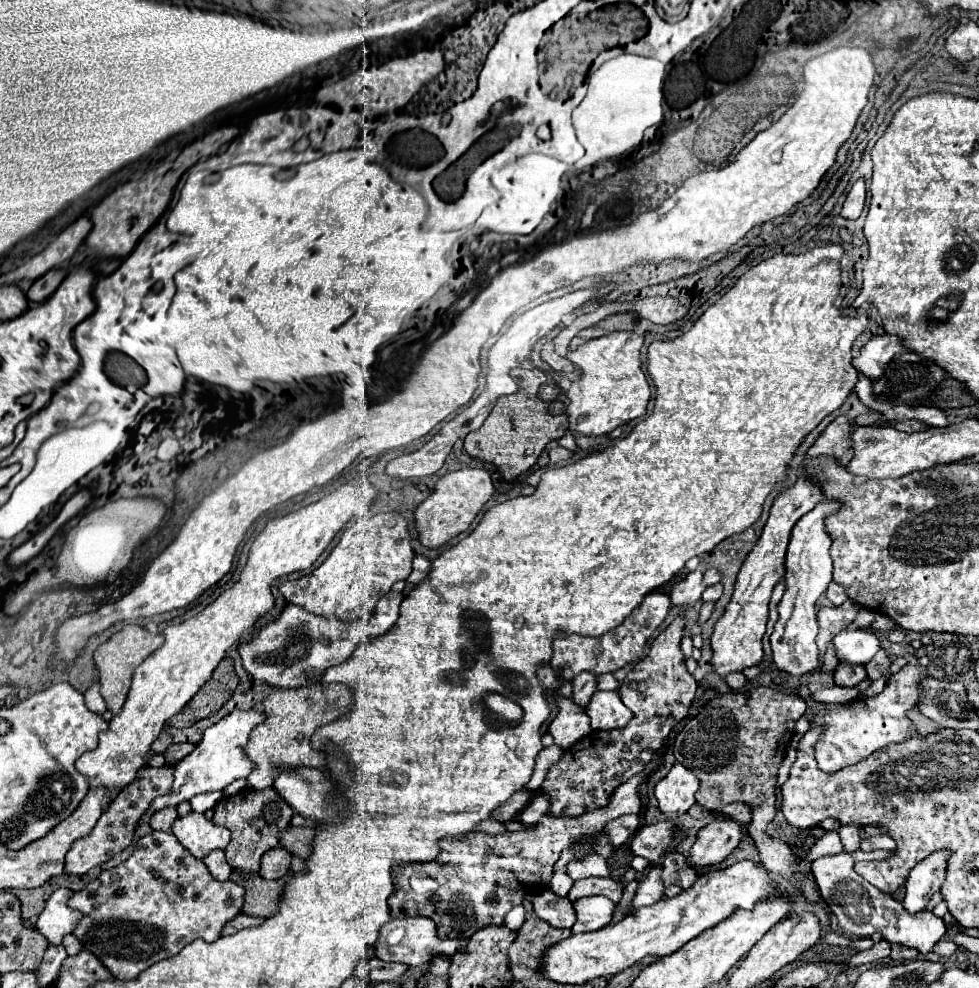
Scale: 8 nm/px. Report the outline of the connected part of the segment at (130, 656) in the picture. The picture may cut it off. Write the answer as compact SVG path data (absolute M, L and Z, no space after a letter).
M127 624L123 630L115 632L107 642L103 642L97 650L95 650L95 666L99 670L99 684L101 684L101 696L107 702L107 710L115 716L121 712L121 706L127 698L129 686L131 686L131 676L133 670L151 654L155 652L159 646L163 644L163 636L161 634L151 634L145 628L137 626L137 624Z

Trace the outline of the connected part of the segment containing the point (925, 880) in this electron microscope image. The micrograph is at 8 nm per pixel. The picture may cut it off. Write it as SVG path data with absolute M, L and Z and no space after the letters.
M937 850L929 854L929 858L921 860L905 882L907 894L903 898L903 906L907 912L919 912L927 906L929 898L939 892L945 882L945 870L949 864L949 850Z

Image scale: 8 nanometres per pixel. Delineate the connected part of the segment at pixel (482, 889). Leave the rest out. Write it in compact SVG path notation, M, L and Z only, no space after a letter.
M651 760L645 772L629 778L611 796L609 804L577 818L541 816L535 828L527 832L507 832L491 836L485 832L471 832L465 838L445 838L439 842L441 854L433 862L407 862L393 868L395 890L389 898L391 914L397 916L429 916L437 922L441 938L469 940L475 930L489 924L503 924L507 912L521 904L523 894L533 890L535 876L547 884L553 874L553 864L559 854L581 836L591 836L603 830L605 822L623 814L637 814L641 800L637 786L657 768Z

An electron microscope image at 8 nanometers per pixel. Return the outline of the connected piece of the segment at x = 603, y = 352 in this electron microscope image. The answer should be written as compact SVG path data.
M617 330L567 352L565 358L569 358L581 370L581 376L573 380L569 390L565 392L565 396L569 398L569 430L581 432L585 436L599 436L647 412L651 388L641 370L641 346L643 336L633 330Z

